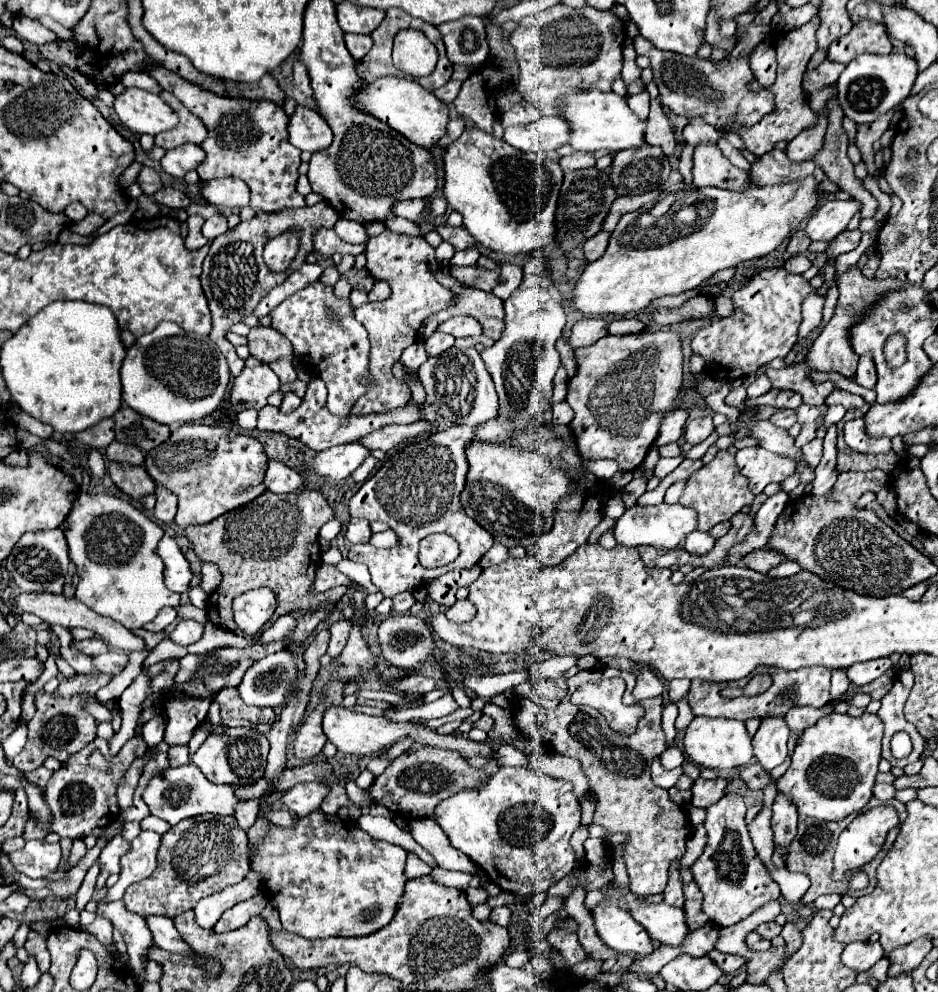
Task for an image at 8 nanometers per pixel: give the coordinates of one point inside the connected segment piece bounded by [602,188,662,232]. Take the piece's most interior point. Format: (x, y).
(624, 204)

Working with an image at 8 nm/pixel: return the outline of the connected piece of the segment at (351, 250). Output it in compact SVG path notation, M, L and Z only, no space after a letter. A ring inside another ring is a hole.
M318 228L314 232L314 236L312 236L312 244L314 244L314 250L320 252L322 256L326 256L326 258L330 258L336 252L356 256L356 254L364 252L364 248L366 248L364 244L348 244L348 242L340 240L336 236L336 232L334 230L328 230L328 228Z

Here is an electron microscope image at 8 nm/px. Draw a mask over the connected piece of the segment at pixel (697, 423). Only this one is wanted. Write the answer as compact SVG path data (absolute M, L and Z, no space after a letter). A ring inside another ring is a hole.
M704 416L704 418L694 418L688 422L686 432L684 432L684 440L690 446L696 446L700 442L704 442L710 434L714 432L714 424L712 424L712 416Z

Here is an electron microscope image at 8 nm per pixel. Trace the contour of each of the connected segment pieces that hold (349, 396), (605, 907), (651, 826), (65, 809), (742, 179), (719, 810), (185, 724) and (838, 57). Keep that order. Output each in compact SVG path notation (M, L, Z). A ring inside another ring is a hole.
M320 280L308 284L272 312L272 328L282 332L294 348L294 354L300 358L300 364L306 366L314 376L322 378L328 388L326 408L336 416L348 416L352 404L366 392L358 382L360 376L368 376L368 332L356 322L350 298L334 296L334 290ZM328 310L340 316L340 322L330 322Z
M598 904L592 910L598 936L616 952L636 952L640 956L648 956L654 952L652 940L636 920L628 914L628 910L614 904Z
M616 668L602 670L580 670L576 676L568 678L568 694L564 704L560 702L554 710L546 710L542 706L532 704L530 700L520 700L522 708L536 708L536 722L530 728L524 728L524 734L534 736L538 742L552 746L558 754L580 760L582 770L590 778L590 792L596 800L594 824L604 826L606 830L626 832L630 842L626 844L624 862L630 876L630 890L638 896L660 894L666 888L668 866L672 860L680 858L686 850L686 840L690 836L690 822L682 806L672 804L668 792L658 788L650 778L650 766L656 756L666 750L664 730L660 726L662 720L662 696L654 696L650 700L640 702L646 710L644 718L638 722L636 732L632 736L620 736L614 732L606 718L592 708L572 706L570 694L584 684L586 680L602 680L610 676L620 676L626 680L626 704L634 704L632 690L636 686L636 676L630 672L622 672Z
M92 740L82 752L74 754L68 764L62 764L62 768L58 772L54 772L48 780L48 784L44 786L44 798L48 800L48 810L52 812L52 824L40 827L36 824L34 817L30 816L24 828L23 838L25 841L42 840L49 833L56 833L60 837L69 837L71 839L84 839L92 834L94 828L104 828L108 824L112 824L118 818L118 802L116 802L116 782L120 780L122 772L130 766L132 758L130 758L130 750L128 744L120 750L118 756L114 756L110 760L112 764L112 772L100 772L92 766L88 766L88 758L94 750L100 750L102 756L106 758L108 754L108 746L106 740Z
M698 144L694 148L694 186L716 186L726 190L744 190L748 174L732 166L730 160L712 144Z
M728 792L720 802L712 804L706 816L708 844L702 856L694 862L692 874L696 884L704 894L702 910L704 914L718 926L734 926L740 920L748 918L754 910L764 906L766 902L780 898L778 884L770 878L768 870L756 856L752 840L748 836L748 828L744 822L746 804L742 796Z
M166 698L164 712L166 712L166 736L168 744L188 744L192 732L204 722L210 708L210 700L196 700L196 698Z
M860 20L858 24L854 24L850 34L830 44L828 58L834 62L848 64L858 54L866 54L866 52L868 54L890 54L892 48L894 46L886 34L884 24L872 22L872 20Z

